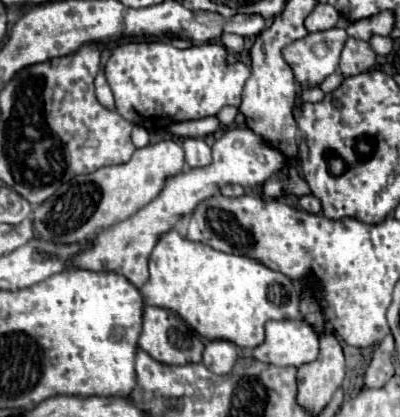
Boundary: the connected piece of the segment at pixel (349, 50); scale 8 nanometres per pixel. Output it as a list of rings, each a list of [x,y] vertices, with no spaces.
[[[348,38],[340,58],[340,72],[344,78],[368,72],[376,64],[376,52],[364,40]]]

